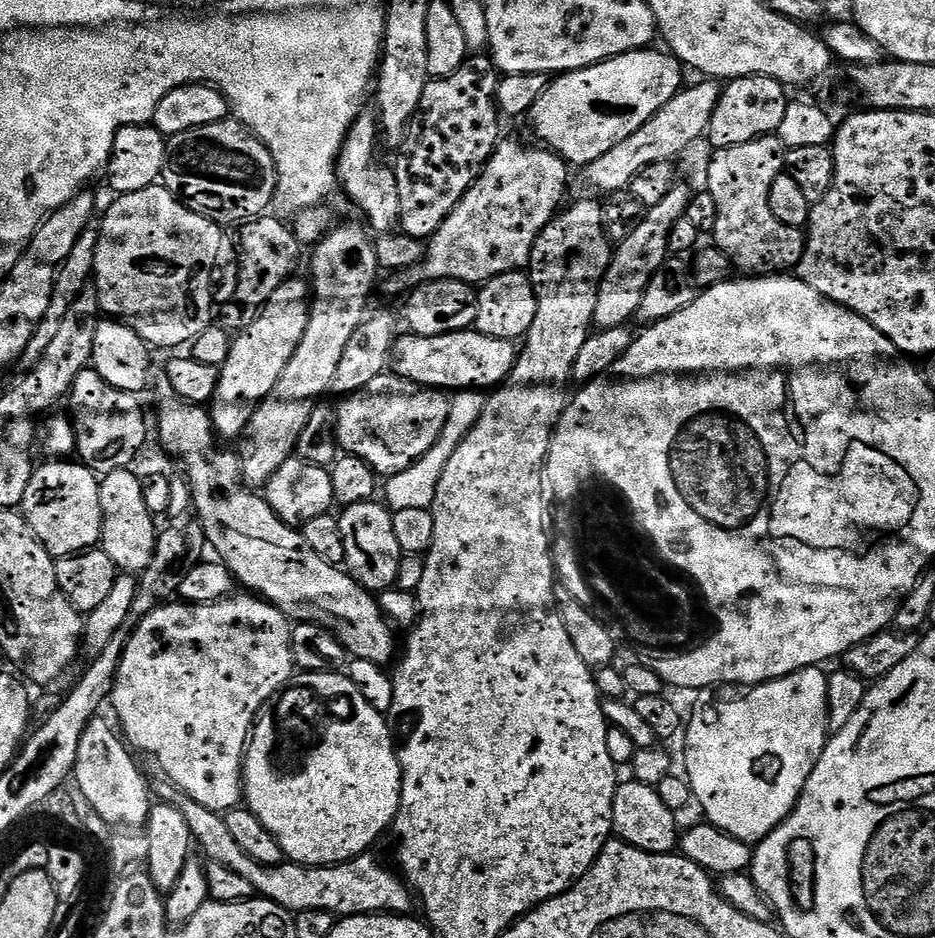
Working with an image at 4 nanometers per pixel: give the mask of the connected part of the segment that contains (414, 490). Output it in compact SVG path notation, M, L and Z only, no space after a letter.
M460 390L449 399L446 424L434 446L418 462L387 479L389 481L386 484L386 498L384 500L392 512L431 509L434 495L437 493L438 482L441 481L442 472L445 470L447 462L450 462L451 455L461 445L462 438L477 424L482 410L485 408L486 400L487 397L478 390Z

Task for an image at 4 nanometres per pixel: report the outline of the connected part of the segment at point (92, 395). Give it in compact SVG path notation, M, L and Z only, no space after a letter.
M91 366L84 368L82 374L74 378L72 389L66 397L66 412L72 421L76 439L75 455L79 463L85 464L91 472L101 477L133 467L136 455L148 440L148 424L136 400L139 400L137 393L123 392L110 386L110 382L106 382L106 378L98 375Z

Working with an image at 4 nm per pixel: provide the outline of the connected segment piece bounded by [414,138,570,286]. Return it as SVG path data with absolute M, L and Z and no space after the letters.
M501 139L479 178L427 241L423 259L414 268L417 281L460 280L480 286L498 274L527 269L534 242L565 203L570 172L568 163L552 149L535 147Z

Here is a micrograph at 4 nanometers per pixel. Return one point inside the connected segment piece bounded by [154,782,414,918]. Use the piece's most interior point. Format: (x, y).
(360, 887)

